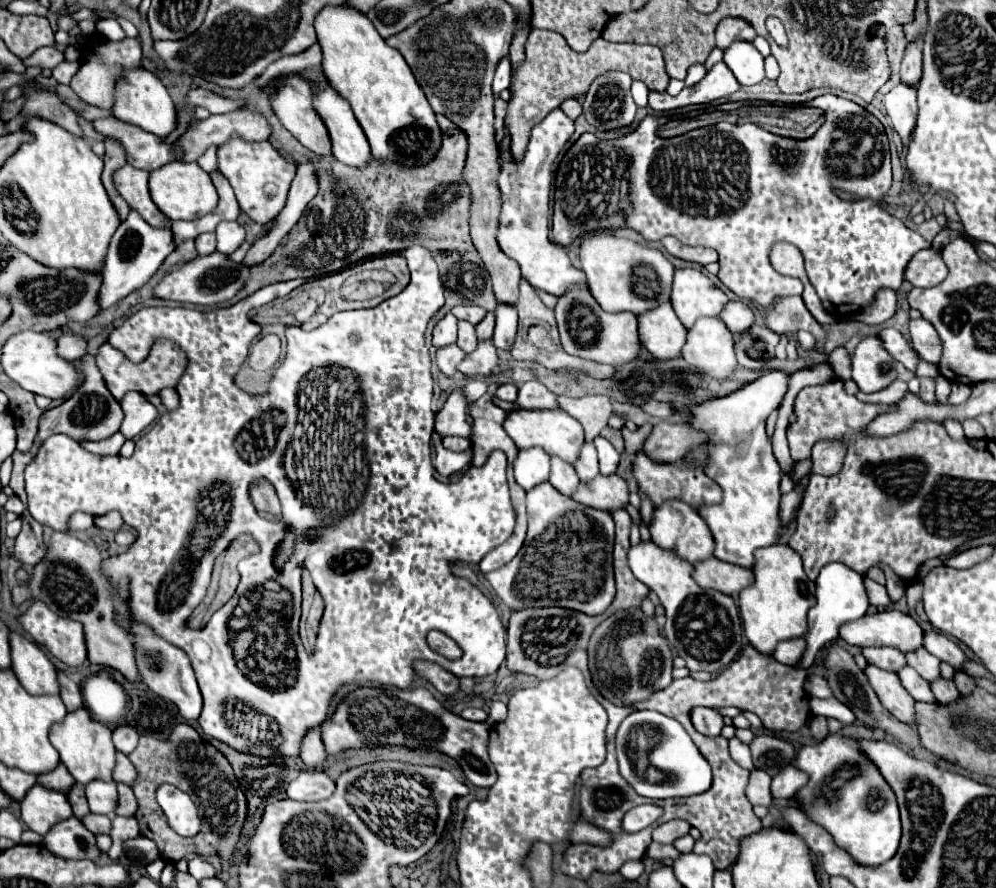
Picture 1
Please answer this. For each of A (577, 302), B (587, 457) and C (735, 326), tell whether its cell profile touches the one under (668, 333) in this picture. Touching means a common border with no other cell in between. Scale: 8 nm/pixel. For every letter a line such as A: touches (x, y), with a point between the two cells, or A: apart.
A: touches (637, 330)
B: apart
C: apart

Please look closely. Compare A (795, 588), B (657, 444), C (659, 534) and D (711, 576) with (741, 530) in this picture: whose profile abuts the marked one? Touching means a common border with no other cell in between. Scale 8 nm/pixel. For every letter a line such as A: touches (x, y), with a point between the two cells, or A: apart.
A: touches (760, 548)
B: touches (695, 432)
C: touches (708, 529)
D: touches (731, 563)

